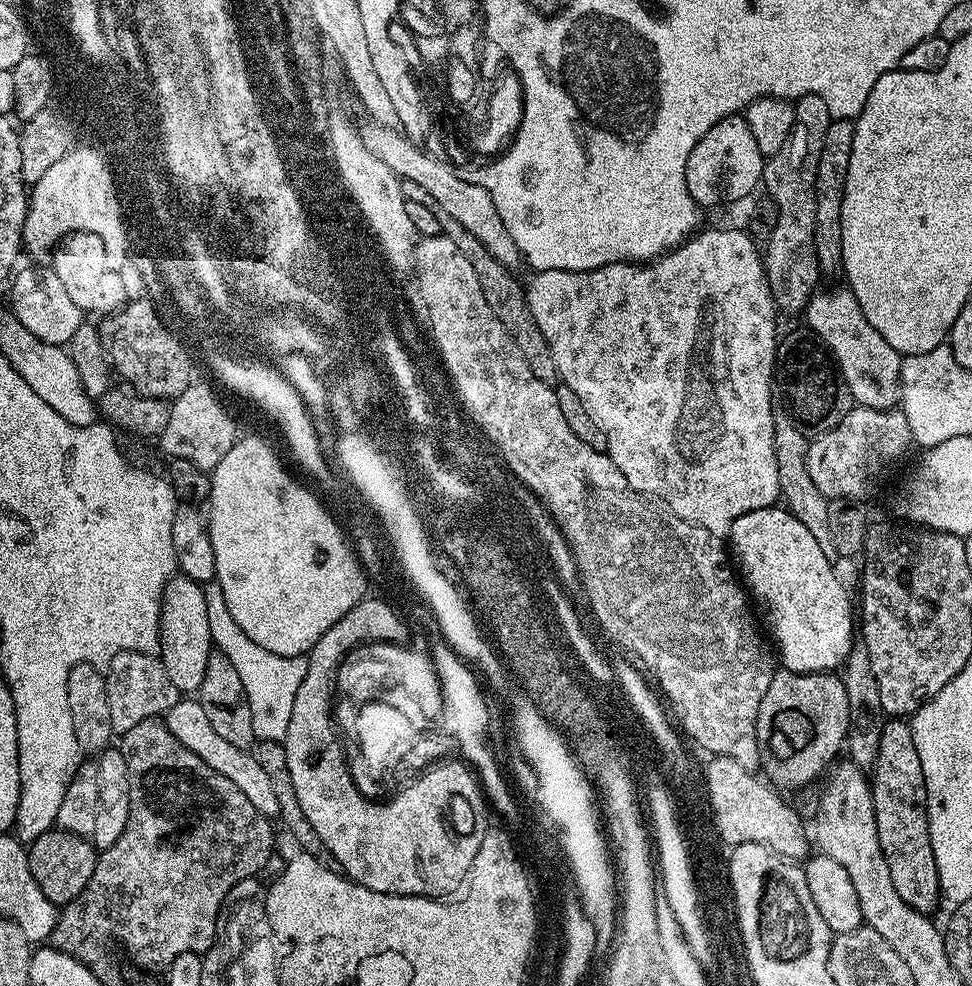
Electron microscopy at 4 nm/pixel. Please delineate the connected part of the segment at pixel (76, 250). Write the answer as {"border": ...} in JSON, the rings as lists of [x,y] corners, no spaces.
{"border":[[[77,233],[67,237],[52,258],[50,267],[55,272],[58,282],[66,286],[66,294],[70,294],[74,306],[78,306],[85,314],[97,312],[97,317],[107,317],[120,311],[129,299],[130,293],[124,285],[123,275],[107,268],[106,250],[103,248],[101,238],[94,234]]]}

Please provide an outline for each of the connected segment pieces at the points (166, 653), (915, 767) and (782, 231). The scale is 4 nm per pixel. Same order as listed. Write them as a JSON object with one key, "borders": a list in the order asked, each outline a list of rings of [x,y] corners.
{"borders":[[[[173,575],[168,585],[164,587],[164,600],[160,604],[158,659],[164,663],[170,682],[174,682],[174,686],[181,694],[199,693],[202,678],[206,675],[206,662],[213,651],[203,587],[186,575]]],[[[907,719],[892,720],[885,723],[878,742],[878,758],[870,769],[874,818],[878,826],[878,842],[886,858],[886,867],[890,870],[890,882],[898,890],[898,898],[914,910],[928,914],[936,903],[941,903],[940,879],[934,862],[934,850],[930,846],[930,826],[928,825],[928,807],[926,806],[926,782],[922,774],[922,762],[918,762],[918,750],[914,746],[912,726]]],[[[801,96],[794,104],[794,126],[778,154],[767,157],[764,165],[763,191],[778,206],[776,225],[763,249],[764,273],[772,291],[772,303],[781,313],[796,316],[805,311],[816,279],[822,276],[816,260],[816,167],[822,154],[822,138],[834,117],[817,96]]]]}

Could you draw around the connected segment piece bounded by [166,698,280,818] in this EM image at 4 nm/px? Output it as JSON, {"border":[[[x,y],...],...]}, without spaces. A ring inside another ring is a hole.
{"border":[[[180,699],[167,712],[166,723],[170,734],[174,734],[174,738],[178,738],[182,746],[186,746],[186,750],[198,754],[198,758],[202,758],[202,762],[206,762],[210,770],[222,774],[222,778],[230,778],[230,782],[234,782],[234,786],[238,786],[238,790],[242,790],[242,794],[250,798],[254,810],[258,810],[263,816],[269,818],[279,817],[280,807],[278,798],[274,795],[271,778],[262,771],[262,766],[258,766],[256,757],[251,751],[233,746],[231,742],[226,742],[226,738],[221,738],[217,734],[214,726],[210,726],[210,718],[206,718],[206,710],[202,710],[199,699]]]}

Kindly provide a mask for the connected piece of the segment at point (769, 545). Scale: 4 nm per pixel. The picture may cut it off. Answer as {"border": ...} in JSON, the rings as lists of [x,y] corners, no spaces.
{"border":[[[784,506],[742,514],[742,518],[732,524],[731,540],[730,552],[734,557],[735,567],[758,612],[760,607],[759,615],[766,632],[768,627],[767,635],[776,639],[774,648],[778,653],[779,663],[781,660],[784,663],[781,665],[787,671],[801,674],[828,674],[839,669],[854,643],[854,604],[853,601],[852,604],[848,601],[848,592],[844,589],[843,582],[836,577],[836,572],[824,553],[827,552],[825,545],[820,544],[818,538],[814,538],[814,534],[810,534],[810,530],[806,530],[806,526],[802,526],[802,522],[798,522],[798,518]]]}

